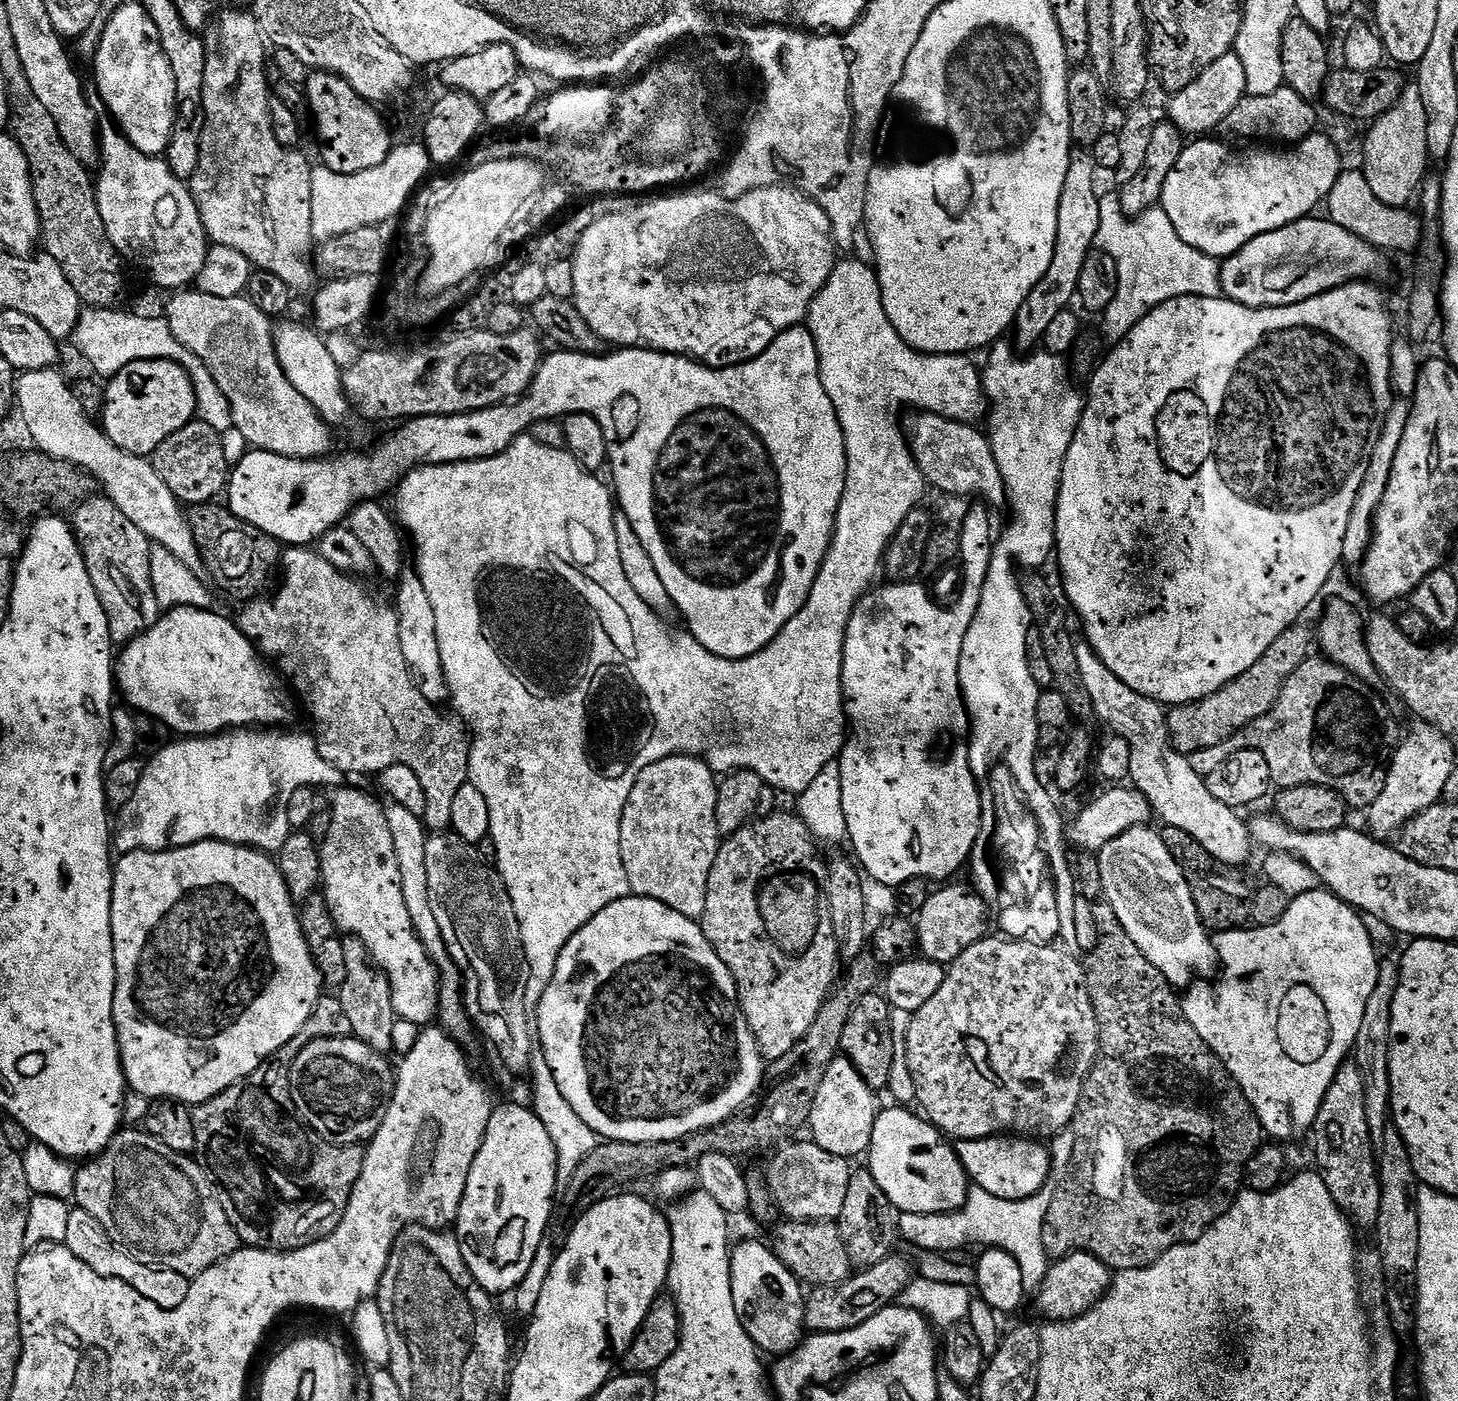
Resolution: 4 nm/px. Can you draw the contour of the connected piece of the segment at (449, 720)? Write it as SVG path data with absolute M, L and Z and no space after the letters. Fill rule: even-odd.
M292 546L283 553L282 573L284 572L284 585L276 592L273 600L257 598L247 601L240 612L238 627L242 635L252 643L253 648L264 657L265 661L271 662L278 669L279 675L290 685L291 691L297 697L304 699L304 704L308 707L308 712L312 715L312 724L316 727L314 739L318 754L330 762L342 774L353 772L356 776L368 776L379 774L387 770L390 766L410 766L414 774L418 774L418 782L422 782L422 790L426 790L426 810L423 814L424 827L429 833L447 832L452 826L452 810L454 807L454 797L458 795L458 790L469 783L468 763L470 762L470 750L472 742L470 739L470 729L459 715L451 714L447 716L437 705L431 704L418 690L418 686L412 681L412 673L406 666L406 658L402 654L402 642L398 639L398 618L396 617L395 607L379 604L366 589L363 588L361 581L357 577L348 575L347 572L338 570L322 558L319 551L313 550L308 546Z

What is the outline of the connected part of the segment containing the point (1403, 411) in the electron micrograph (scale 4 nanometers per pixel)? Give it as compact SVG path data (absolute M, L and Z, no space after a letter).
M1404 398L1395 399L1383 422L1382 434L1375 444L1374 454L1371 455L1370 465L1366 468L1366 475L1362 480L1358 496L1354 500L1354 507L1347 522L1346 537L1343 538L1342 562L1353 568L1359 567L1364 561L1364 556L1372 544L1372 533L1375 529L1376 512L1385 497L1386 486L1389 485L1390 471L1393 470L1394 458L1397 457L1398 446L1401 445L1402 436L1406 430L1406 422L1409 421L1411 403Z

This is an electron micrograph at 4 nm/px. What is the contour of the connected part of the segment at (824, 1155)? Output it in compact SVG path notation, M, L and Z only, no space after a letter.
M814 1142L788 1144L768 1164L766 1187L772 1193L777 1209L785 1212L789 1221L839 1221L842 1206L846 1206L846 1190L850 1186L853 1169L843 1156L835 1156Z

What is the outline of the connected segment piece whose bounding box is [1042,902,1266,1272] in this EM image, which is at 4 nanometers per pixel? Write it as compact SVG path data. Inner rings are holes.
M1106 902L1095 905L1096 921L1098 922L1098 946L1086 956L1086 975L1088 977L1088 993L1100 1023L1100 1052L1096 1064L1088 1074L1080 1101L1076 1107L1076 1116L1070 1127L1074 1132L1074 1152L1072 1162L1066 1169L1067 1175L1072 1175L1076 1185L1064 1184L1056 1193L1051 1193L1048 1202L1048 1213L1042 1226L1042 1242L1046 1246L1049 1257L1059 1258L1069 1256L1072 1252L1089 1252L1094 1254L1107 1268L1116 1272L1125 1272L1135 1268L1145 1268L1154 1263L1162 1254L1180 1244L1189 1244L1202 1238L1205 1230L1232 1207L1232 1201L1240 1195L1244 1182L1246 1162L1254 1158L1260 1149L1266 1133L1256 1117L1256 1111L1250 1106L1246 1094L1234 1082L1234 1078L1226 1070L1226 1066L1198 1038L1198 1030L1190 1026L1184 1016L1184 1009L1173 985L1149 962L1146 954L1134 946L1134 938L1126 934L1126 930L1118 922L1114 910Z

